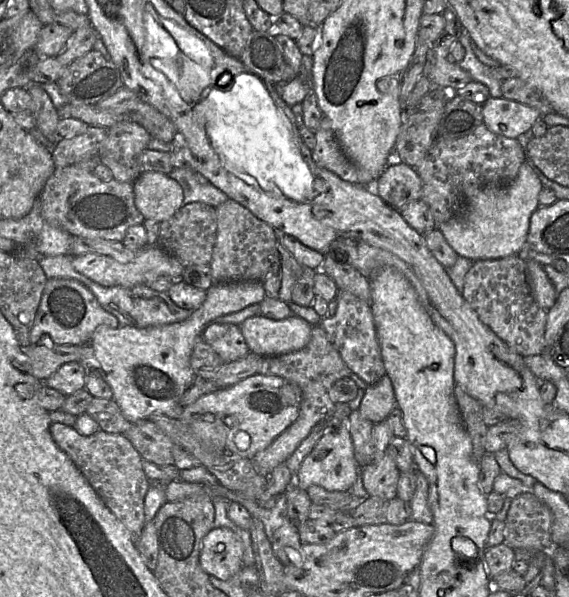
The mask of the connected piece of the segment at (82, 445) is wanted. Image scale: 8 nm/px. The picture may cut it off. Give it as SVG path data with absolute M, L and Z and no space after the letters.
M51 423L50 434L58 448L67 454L136 543L145 526L144 500L150 482L143 470L141 456L132 443L125 435L102 430L85 436L62 423Z

